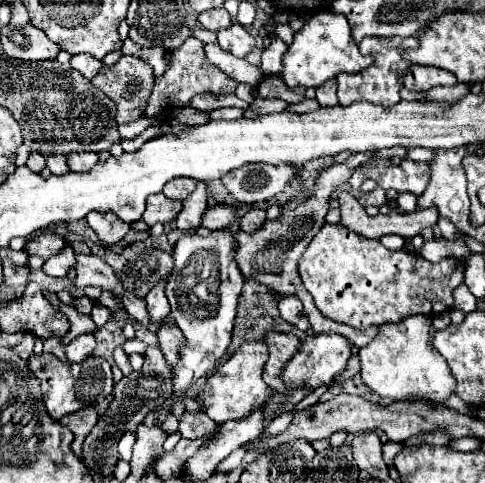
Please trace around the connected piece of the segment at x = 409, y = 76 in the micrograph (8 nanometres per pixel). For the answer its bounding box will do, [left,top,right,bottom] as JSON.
[403,66,457,92]

